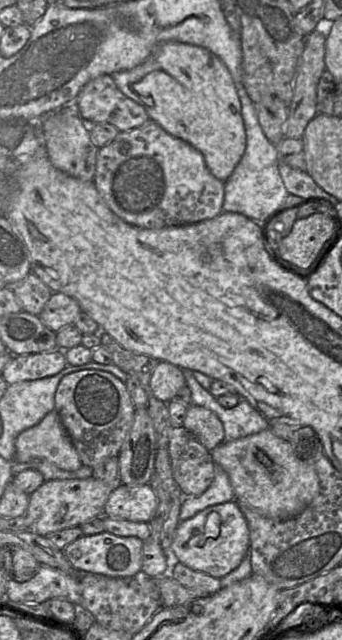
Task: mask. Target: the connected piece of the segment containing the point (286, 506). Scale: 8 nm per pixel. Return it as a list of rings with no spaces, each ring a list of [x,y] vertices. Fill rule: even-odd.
[[[270,427],[240,439],[224,441],[210,452],[215,464],[227,473],[235,493],[235,501],[246,502],[267,518],[285,520],[298,516],[319,493],[319,478],[314,467],[301,460],[293,446],[275,435]]]

